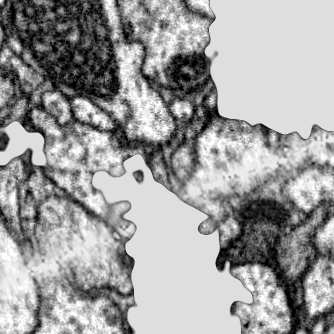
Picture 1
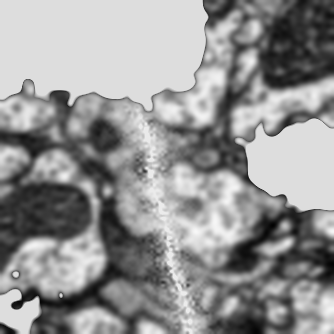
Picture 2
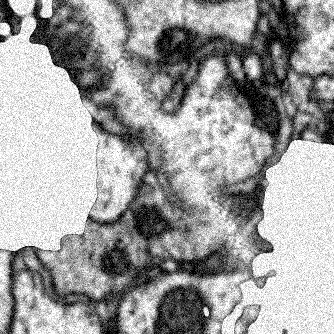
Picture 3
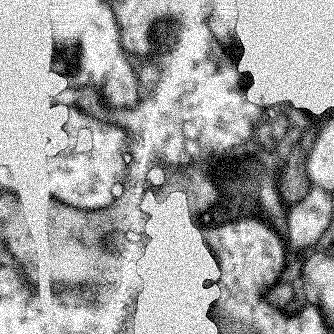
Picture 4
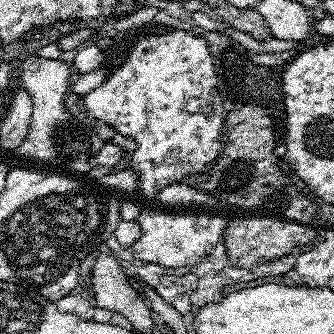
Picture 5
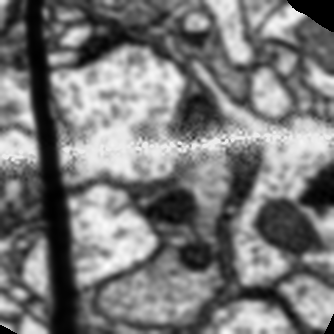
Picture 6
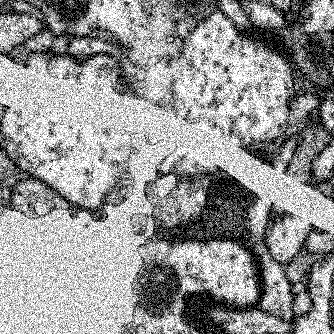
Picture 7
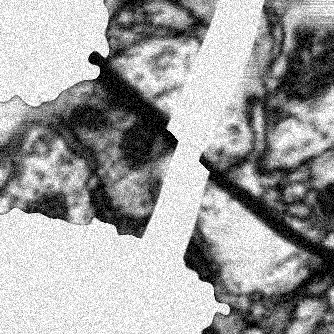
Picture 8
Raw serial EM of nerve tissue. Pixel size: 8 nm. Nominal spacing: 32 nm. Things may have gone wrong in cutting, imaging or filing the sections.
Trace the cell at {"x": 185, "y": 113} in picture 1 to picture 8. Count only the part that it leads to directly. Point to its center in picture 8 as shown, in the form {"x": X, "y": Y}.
{"x": 291, "y": 194}

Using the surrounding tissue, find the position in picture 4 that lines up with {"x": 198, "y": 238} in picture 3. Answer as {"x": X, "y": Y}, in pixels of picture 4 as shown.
{"x": 192, "y": 193}

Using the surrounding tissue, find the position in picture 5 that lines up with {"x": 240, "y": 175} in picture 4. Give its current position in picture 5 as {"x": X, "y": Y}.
{"x": 240, "y": 74}

